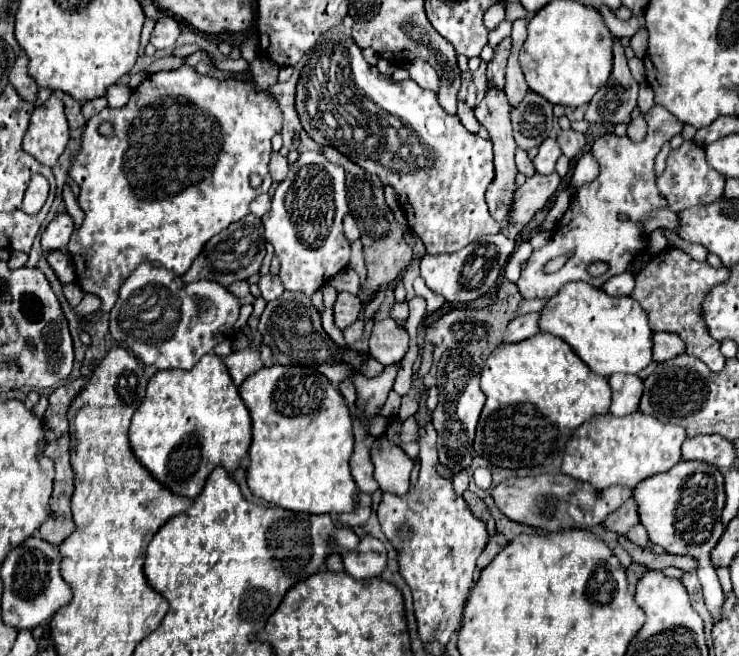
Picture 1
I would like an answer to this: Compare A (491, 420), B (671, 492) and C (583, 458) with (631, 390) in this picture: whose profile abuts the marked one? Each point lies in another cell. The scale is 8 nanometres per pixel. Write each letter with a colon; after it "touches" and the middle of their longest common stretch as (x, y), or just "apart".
A: touches (611, 393)
B: apart
C: touches (622, 416)

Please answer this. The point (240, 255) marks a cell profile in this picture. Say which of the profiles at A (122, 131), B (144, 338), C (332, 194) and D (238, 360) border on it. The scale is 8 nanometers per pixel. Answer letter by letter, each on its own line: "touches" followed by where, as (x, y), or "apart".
A: touches (210, 238)
B: touches (204, 279)
C: touches (263, 230)
D: apart

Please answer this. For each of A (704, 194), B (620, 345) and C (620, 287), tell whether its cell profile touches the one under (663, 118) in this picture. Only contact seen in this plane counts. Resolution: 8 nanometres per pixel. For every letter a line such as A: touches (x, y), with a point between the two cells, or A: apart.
A: touches (659, 191)
B: touches (575, 280)
C: touches (612, 276)

